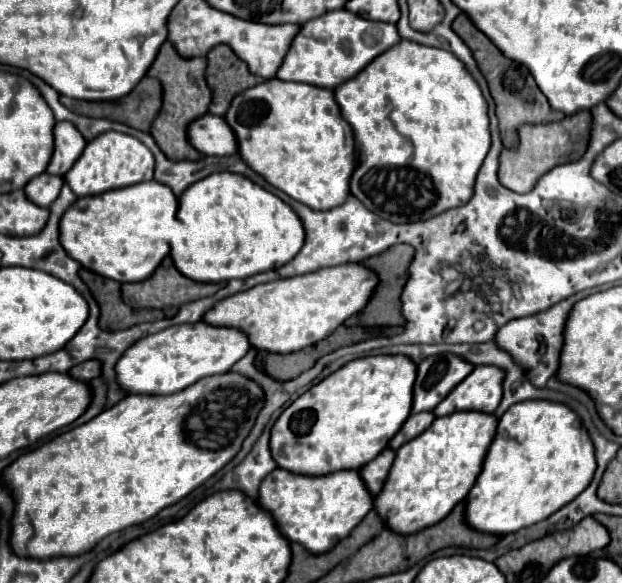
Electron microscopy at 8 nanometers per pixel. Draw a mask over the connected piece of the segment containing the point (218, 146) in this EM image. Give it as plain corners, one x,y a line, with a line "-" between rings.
204,114
190,124
190,142
206,156
232,156
238,152
238,138
224,118

